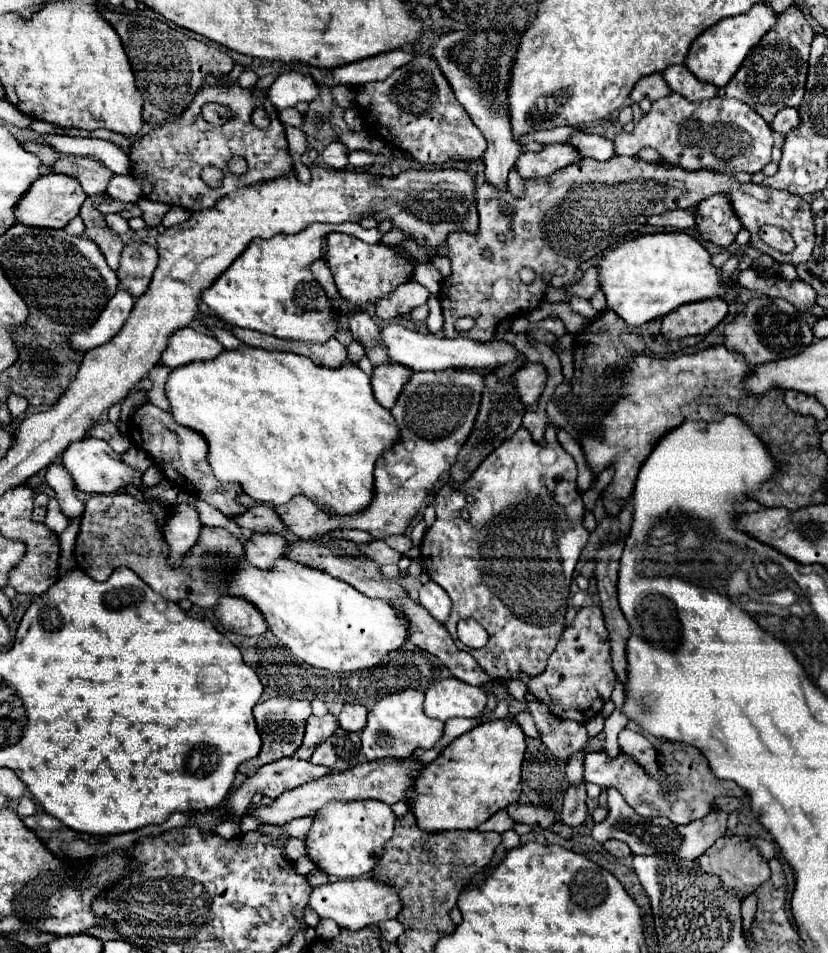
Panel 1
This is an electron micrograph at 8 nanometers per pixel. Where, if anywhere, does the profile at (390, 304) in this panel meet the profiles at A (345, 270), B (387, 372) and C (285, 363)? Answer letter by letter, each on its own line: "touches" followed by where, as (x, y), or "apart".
A: touches (392, 291)
B: apart
C: apart

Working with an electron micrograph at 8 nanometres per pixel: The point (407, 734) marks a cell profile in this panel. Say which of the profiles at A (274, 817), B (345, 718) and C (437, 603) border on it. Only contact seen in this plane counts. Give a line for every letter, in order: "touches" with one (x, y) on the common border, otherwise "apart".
A: touches (387, 758)
B: touches (366, 722)
C: apart

